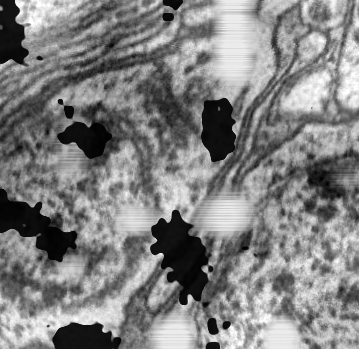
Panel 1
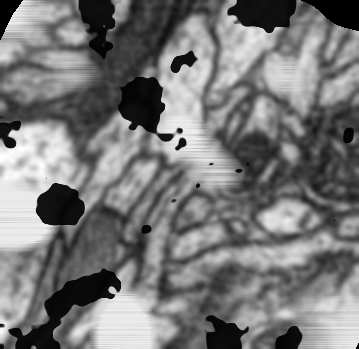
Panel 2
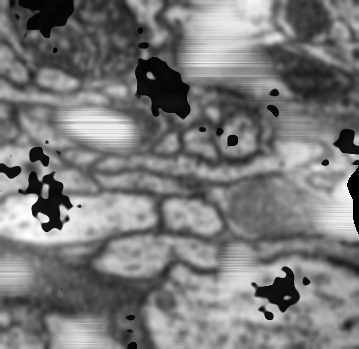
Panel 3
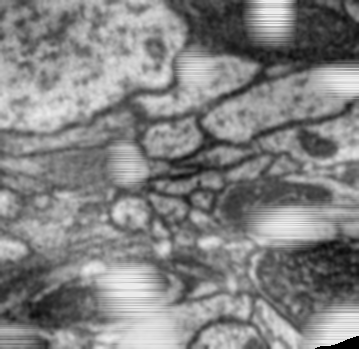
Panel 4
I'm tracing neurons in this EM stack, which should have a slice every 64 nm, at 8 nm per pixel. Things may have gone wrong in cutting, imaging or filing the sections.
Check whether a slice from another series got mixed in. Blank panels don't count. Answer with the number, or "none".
1

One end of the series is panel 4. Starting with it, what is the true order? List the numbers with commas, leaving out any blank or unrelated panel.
4, 3, 2

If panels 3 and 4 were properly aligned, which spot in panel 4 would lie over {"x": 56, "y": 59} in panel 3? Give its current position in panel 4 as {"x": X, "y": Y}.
{"x": 330, "y": 252}

